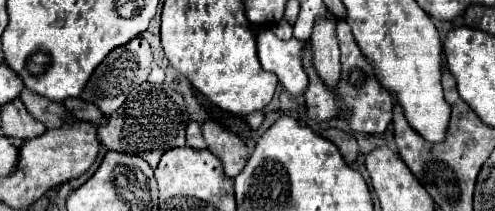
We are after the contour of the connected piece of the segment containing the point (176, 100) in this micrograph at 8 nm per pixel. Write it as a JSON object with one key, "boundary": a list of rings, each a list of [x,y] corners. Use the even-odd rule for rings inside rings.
{"boundary":[[[142,83],[142,87],[130,91],[130,99],[126,99],[126,103],[118,111],[114,111],[114,115],[110,115],[110,121],[106,125],[100,125],[98,139],[108,151],[138,155],[154,169],[168,149],[186,145],[188,123],[190,117],[180,93],[176,93],[168,85]]]}

